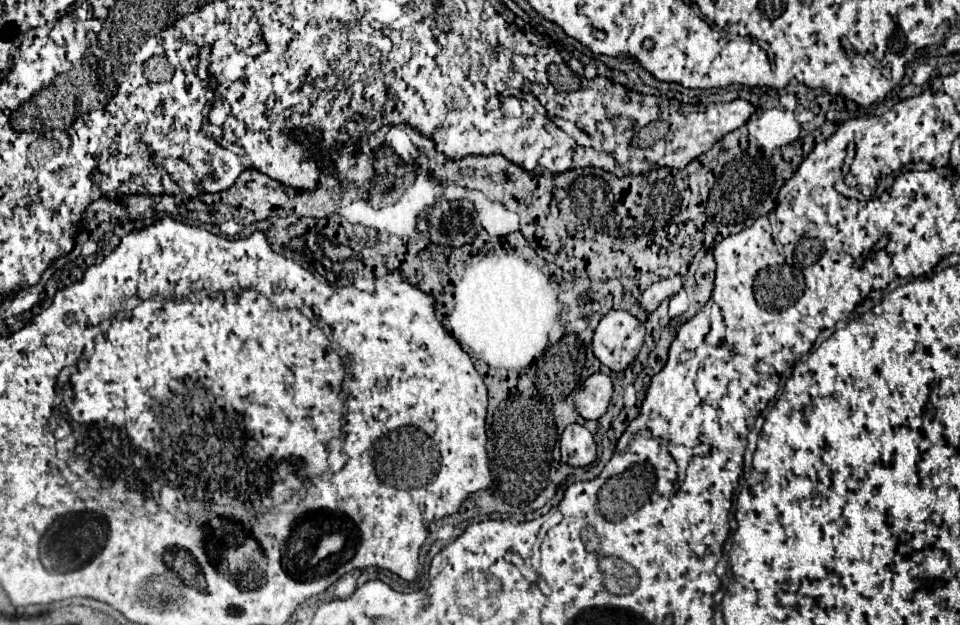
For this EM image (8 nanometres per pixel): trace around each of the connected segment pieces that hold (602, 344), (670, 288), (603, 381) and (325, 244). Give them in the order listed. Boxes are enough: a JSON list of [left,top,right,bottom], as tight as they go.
[[594,310,644,370],[640,274,682,312],[576,372,612,420],[320,236,354,260]]

